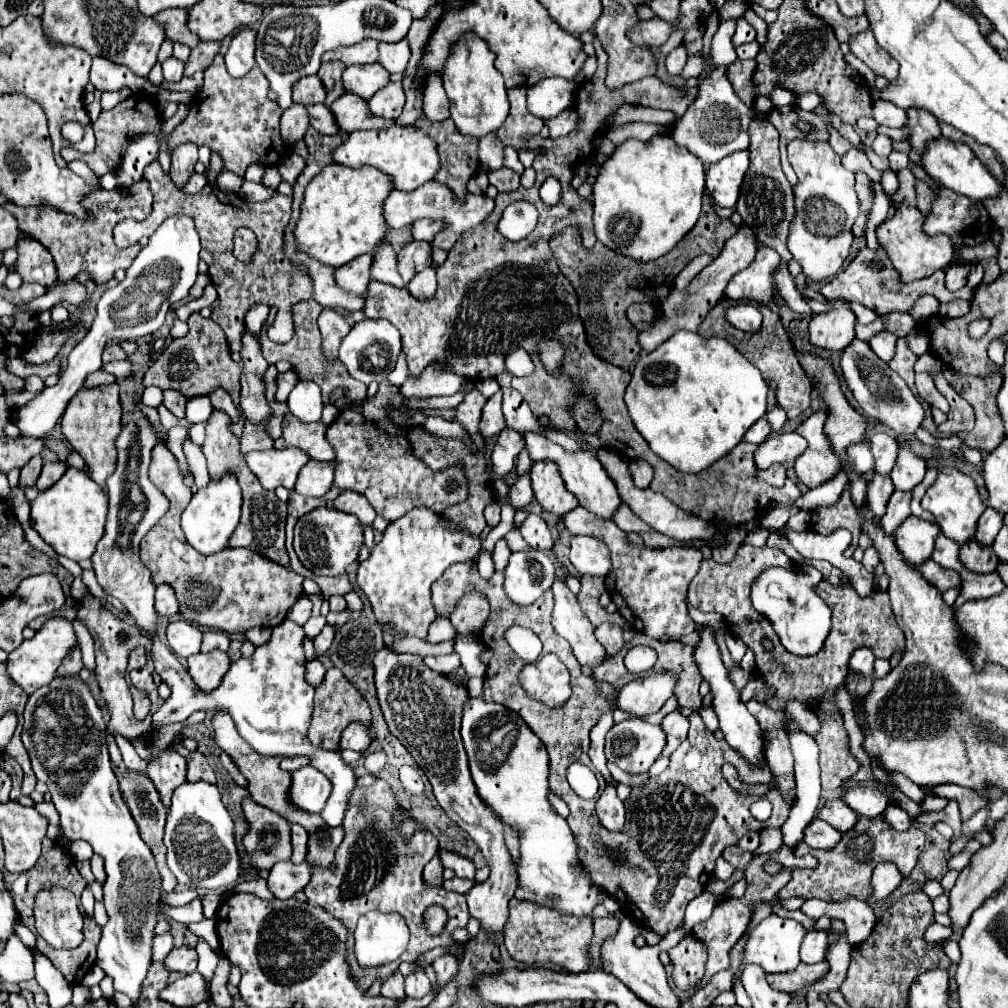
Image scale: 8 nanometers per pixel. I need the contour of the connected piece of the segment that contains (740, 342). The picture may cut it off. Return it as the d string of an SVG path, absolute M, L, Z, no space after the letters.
M723 299L719 305L715 305L703 325L701 325L701 335L715 335L715 337L723 337L727 339L737 351L741 351L745 355L747 361L751 361L765 379L777 383L777 403L785 409L789 419L795 419L797 415L801 415L811 401L811 383L805 383L805 371L801 369L797 357L793 357L793 347L789 343L789 337L785 331L781 331L781 319L775 311L771 311L769 307L763 305L763 329L755 335L745 335L743 331L737 331L735 327L727 325L725 321L725 311L727 307L731 307L733 303L729 299Z

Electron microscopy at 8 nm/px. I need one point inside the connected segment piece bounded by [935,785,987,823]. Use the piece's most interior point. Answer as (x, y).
(970, 802)

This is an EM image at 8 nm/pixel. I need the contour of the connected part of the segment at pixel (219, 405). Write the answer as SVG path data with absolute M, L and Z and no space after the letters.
M217 389L215 393L211 393L211 395L209 395L209 399L211 399L213 407L215 407L215 409L225 411L225 413L231 417L231 421L233 421L233 423L237 423L237 421L239 421L239 411L237 411L237 407L233 405L233 401L231 401L229 393L225 393L225 389Z

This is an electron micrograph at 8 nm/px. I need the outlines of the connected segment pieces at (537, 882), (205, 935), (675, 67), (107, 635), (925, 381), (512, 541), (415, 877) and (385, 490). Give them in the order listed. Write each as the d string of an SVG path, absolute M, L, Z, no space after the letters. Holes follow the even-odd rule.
M467 699L463 705L463 725L461 725L461 737L469 755L469 767L473 781L477 785L477 791L481 799L489 805L489 809L509 827L515 827L521 831L521 859L517 865L519 873L519 887L515 897L517 899L529 899L537 905L547 905L553 909L559 909L563 913L575 915L575 917L589 917L593 907L597 903L603 903L607 897L579 867L577 861L577 845L573 839L573 833L563 817L559 817L549 801L549 759L547 759L546 747L537 739L527 724L521 719L521 729L513 729L504 740L514 740L513 749L509 749L507 757L493 769L487 771L483 765L483 749L481 737L489 737L495 729L501 727L501 717L505 717L505 707L493 709L483 699Z
M201 919L197 923L187 923L187 931L191 931L197 939L207 941L213 951L221 949L221 941L215 931L215 919Z
M677 45L669 55L667 55L667 71L671 73L671 75L677 75L677 73L681 73L681 69L683 69L683 65L685 65L685 59L687 59L687 53L685 53L685 47L683 45Z
M89 597L83 599L79 605L79 619L85 621L85 625L89 627L93 639L95 639L95 675L103 693L103 699L107 703L107 713L109 713L109 735L121 735L127 741L135 741L139 737L145 737L145 733L151 733L153 727L145 725L145 721L135 719L133 715L133 699L129 693L129 685L125 681L125 669L127 669L127 655L133 647L139 645L139 637L143 637L143 633L137 629L137 625L133 621L127 619L119 619L113 613L109 613L99 599Z
M917 373L915 375L915 387L919 391L919 397L925 399L929 405L935 405L939 407L943 413L949 411L949 405L945 401L945 397L941 397L941 393L935 389L933 385L933 379L927 375L927 373Z
M513 529L513 531L509 531L505 537L503 537L505 541L507 541L507 545L513 549L513 551L525 551L525 549L529 549L529 545L525 545L523 543L523 539L521 539L521 533L517 531L517 529Z
M377 779L371 787L355 789L349 797L349 809L343 817L343 843L337 847L333 869L317 869L313 865L311 883L305 887L307 903L329 909L333 917L345 923L349 929L347 945L351 947L351 935L357 925L357 919L367 911L383 911L383 913L399 913L405 917L405 923L411 931L411 941L407 951L401 955L401 961L415 963L421 953L427 953L433 947L451 943L451 933L457 927L465 927L469 921L469 911L465 897L459 893L445 891L443 887L427 887L423 883L423 867L437 853L439 845L431 833L415 833L415 837L405 843L401 835L391 825L391 815L397 809L395 795L387 781ZM365 805L365 809L361 809ZM431 905L441 905L447 911L445 931L437 937L429 935L425 929L423 913Z
M383 381L379 393L373 399L361 403L361 407L349 407L327 429L327 441L335 449L335 481L325 493L323 501L333 501L341 491L353 489L369 499L377 515L387 521L395 521L415 507L427 507L435 513L443 513L447 507L465 501L469 495L467 479L461 467L451 467L445 473L433 473L423 461L419 461L407 439L407 431L391 423L389 409L397 405L407 411L401 401L399 387ZM455 481L455 491L449 491L449 483Z

